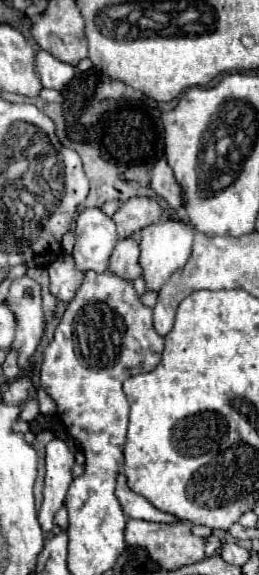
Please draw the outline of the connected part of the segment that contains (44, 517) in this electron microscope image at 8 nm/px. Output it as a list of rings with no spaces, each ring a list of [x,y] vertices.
[[[53,439],[45,447],[45,489],[43,489],[43,505],[39,511],[39,523],[45,533],[53,529],[53,515],[65,503],[67,489],[73,481],[71,467],[75,465],[73,453],[61,439]]]

